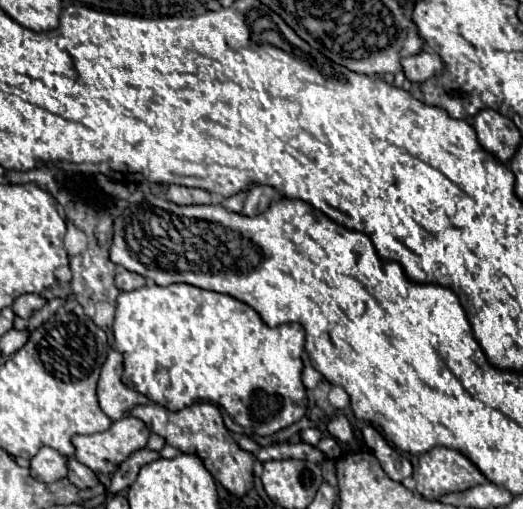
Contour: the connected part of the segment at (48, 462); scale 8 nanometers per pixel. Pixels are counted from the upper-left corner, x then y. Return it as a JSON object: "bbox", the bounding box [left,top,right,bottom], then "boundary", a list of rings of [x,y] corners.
{"bbox":[31,448,69,482],"boundary":[[[41,448],[31,458],[31,476],[41,482],[59,482],[61,478],[67,478],[65,470],[69,470],[67,456],[53,448]]]}

